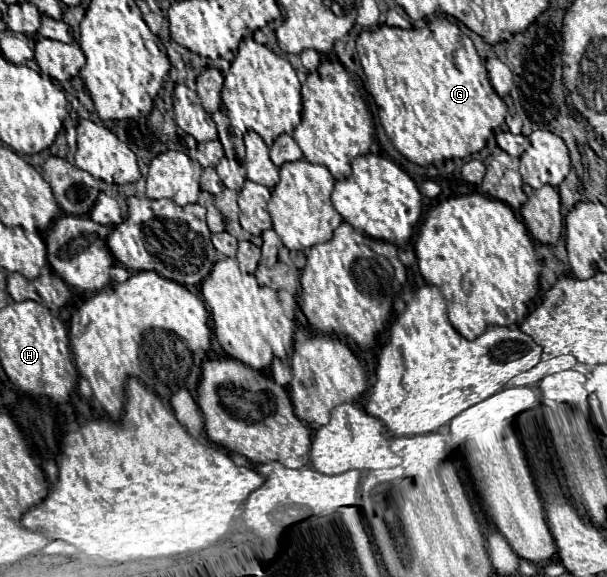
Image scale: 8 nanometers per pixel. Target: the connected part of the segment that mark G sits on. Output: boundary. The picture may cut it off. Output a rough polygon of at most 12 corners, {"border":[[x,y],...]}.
{"border":[[444,17],[360,33],[394,147],[430,167],[504,125],[470,37]]}

